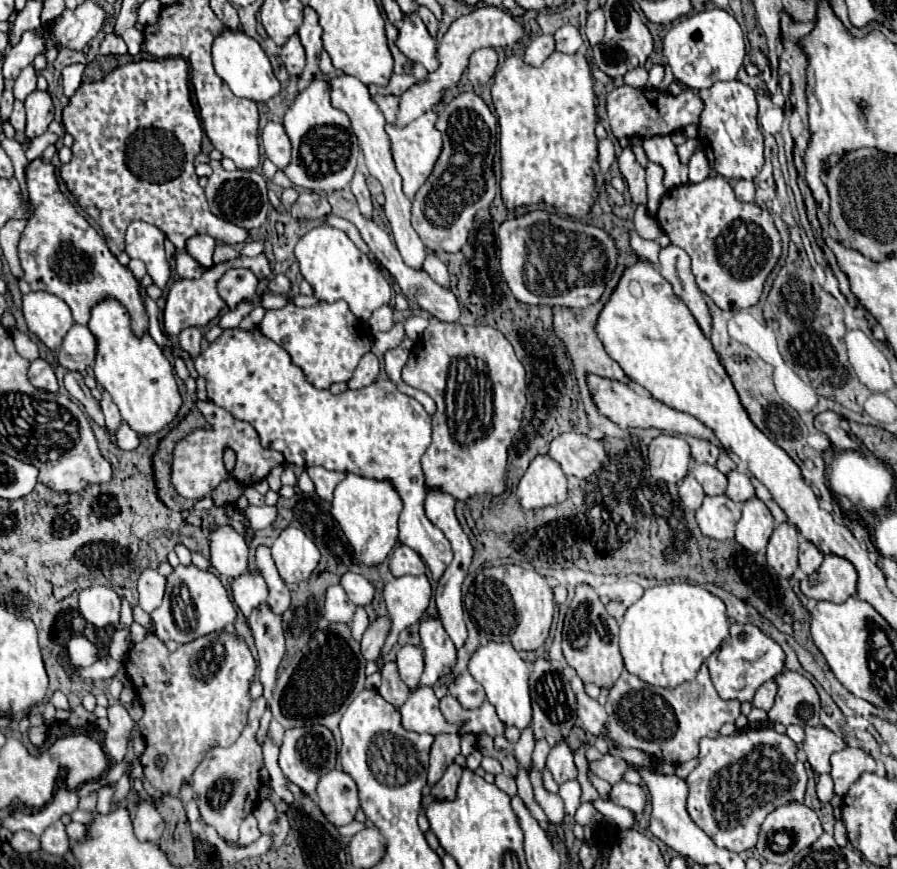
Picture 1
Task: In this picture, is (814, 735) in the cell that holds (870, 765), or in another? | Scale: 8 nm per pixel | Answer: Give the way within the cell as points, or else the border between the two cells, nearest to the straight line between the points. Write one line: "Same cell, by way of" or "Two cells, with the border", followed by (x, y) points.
Two cells, with the border (830, 774), (832, 770), (830, 757), (833, 754), (836, 754), (837, 752), (841, 752), (841, 750), (845, 750), (845, 748), (848, 747)

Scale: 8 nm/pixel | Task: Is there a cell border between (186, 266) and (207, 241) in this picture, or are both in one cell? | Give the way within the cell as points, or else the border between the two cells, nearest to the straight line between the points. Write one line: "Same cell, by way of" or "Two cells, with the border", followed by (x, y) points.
Two cells, with the border (184, 251), (187, 251), (201, 266), (203, 266), (203, 268), (206, 269)

